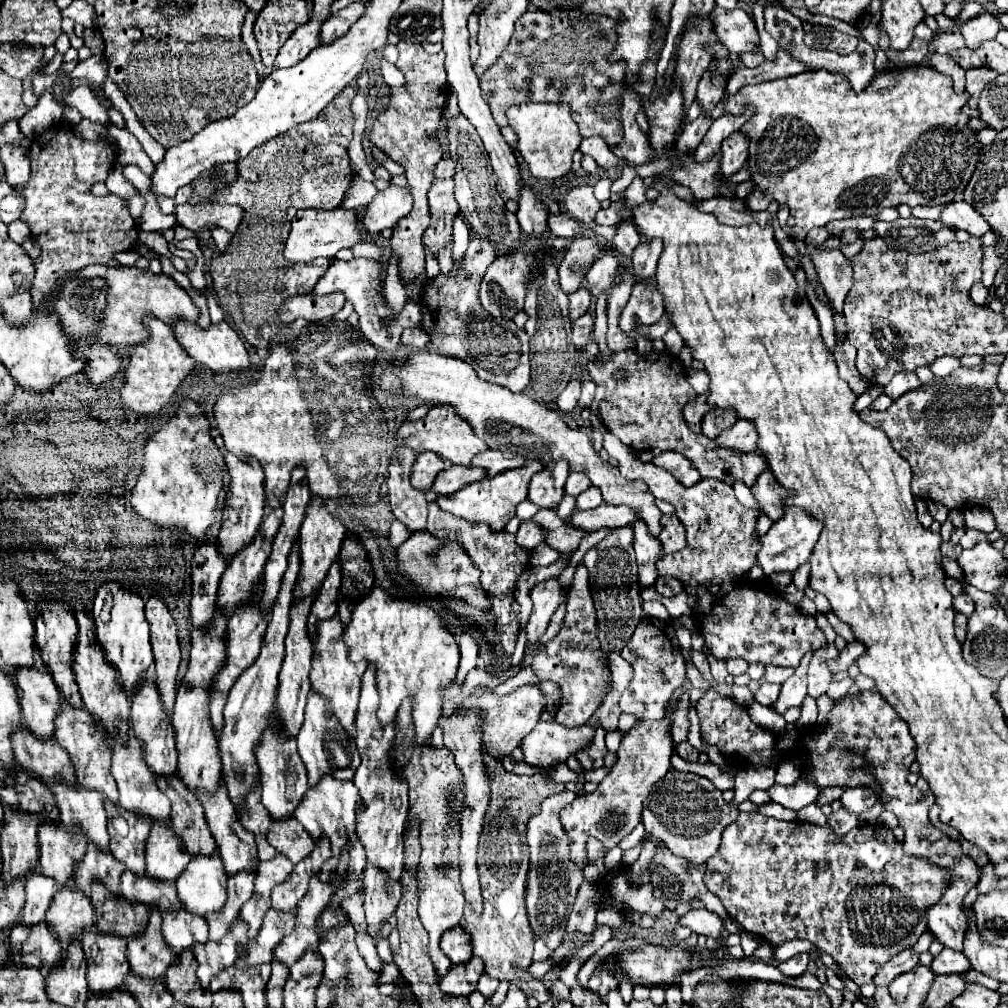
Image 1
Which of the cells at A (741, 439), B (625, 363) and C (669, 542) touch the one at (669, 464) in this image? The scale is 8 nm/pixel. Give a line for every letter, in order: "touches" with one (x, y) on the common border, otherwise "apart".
A: apart
B: touches (686, 458)
C: apart

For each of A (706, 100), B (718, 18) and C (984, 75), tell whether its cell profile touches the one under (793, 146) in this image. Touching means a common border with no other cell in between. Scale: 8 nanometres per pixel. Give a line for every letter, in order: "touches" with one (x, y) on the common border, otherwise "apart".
A: touches (713, 82)
B: touches (726, 48)
C: touches (968, 97)

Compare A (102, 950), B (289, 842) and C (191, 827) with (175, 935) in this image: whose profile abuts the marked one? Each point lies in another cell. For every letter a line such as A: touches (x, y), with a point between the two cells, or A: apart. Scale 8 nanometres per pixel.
A: apart
B: apart
C: apart

